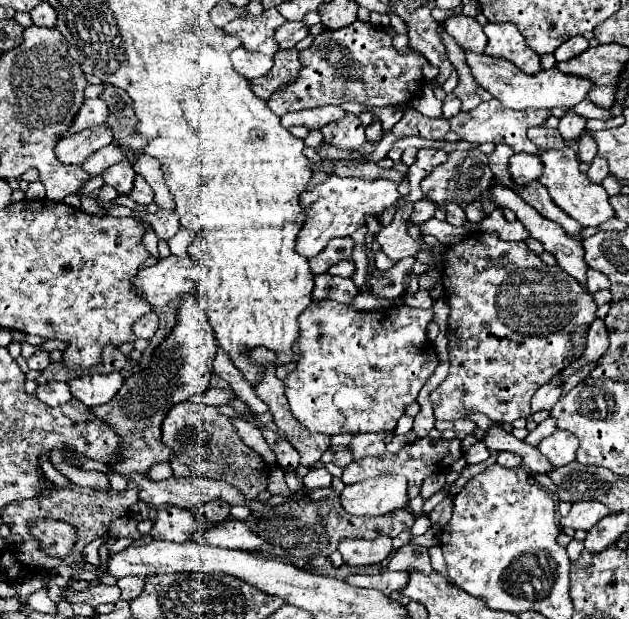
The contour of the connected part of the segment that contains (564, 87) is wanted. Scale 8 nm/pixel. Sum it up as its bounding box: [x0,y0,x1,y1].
[465,51,595,109]

